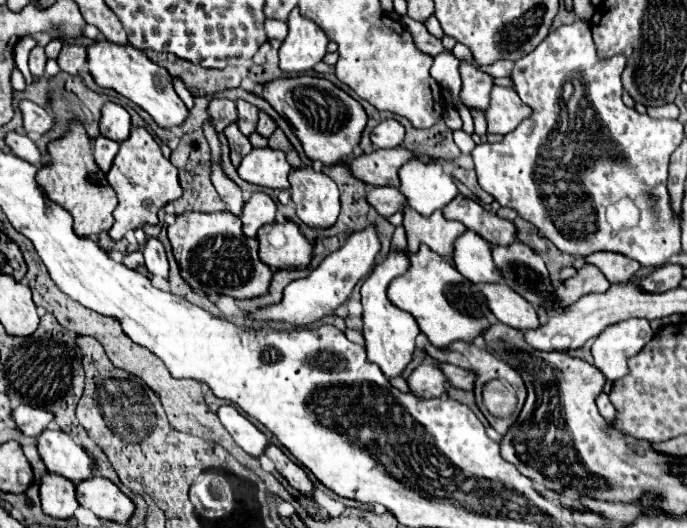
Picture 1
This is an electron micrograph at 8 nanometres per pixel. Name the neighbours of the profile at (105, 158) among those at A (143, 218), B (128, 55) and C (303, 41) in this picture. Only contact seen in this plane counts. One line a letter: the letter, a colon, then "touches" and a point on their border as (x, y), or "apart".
A: touches (113, 158)
B: apart
C: apart

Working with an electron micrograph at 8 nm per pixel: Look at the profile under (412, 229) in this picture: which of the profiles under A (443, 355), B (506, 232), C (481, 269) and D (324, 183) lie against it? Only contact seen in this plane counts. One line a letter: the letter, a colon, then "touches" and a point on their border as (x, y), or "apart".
A: apart
B: touches (454, 219)
C: touches (456, 239)
D: apart

